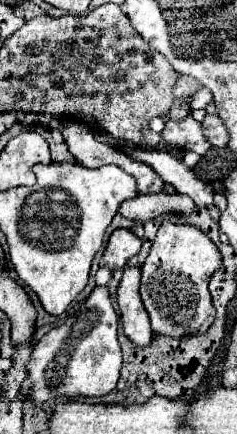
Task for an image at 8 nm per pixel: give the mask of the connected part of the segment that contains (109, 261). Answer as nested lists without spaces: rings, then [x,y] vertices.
[[[115,229],[101,257],[101,267],[107,267],[109,271],[123,269],[125,263],[139,253],[139,249],[141,239],[131,229]]]

